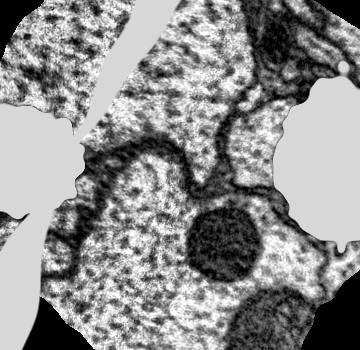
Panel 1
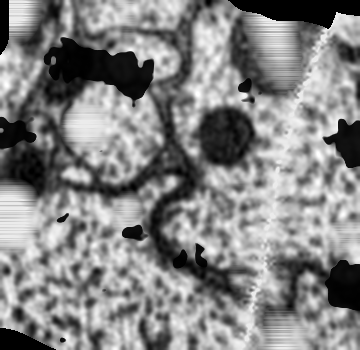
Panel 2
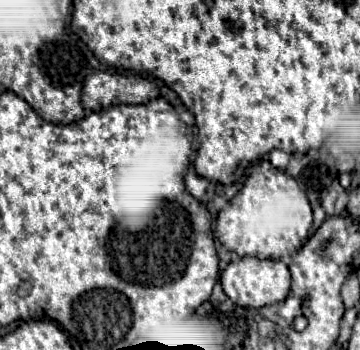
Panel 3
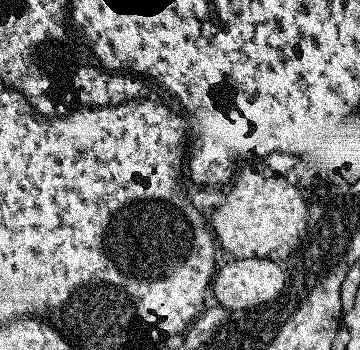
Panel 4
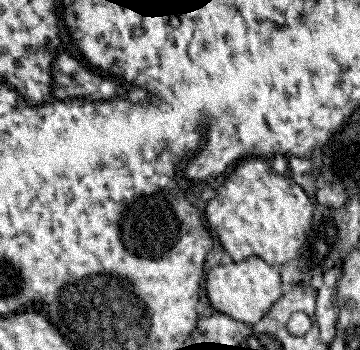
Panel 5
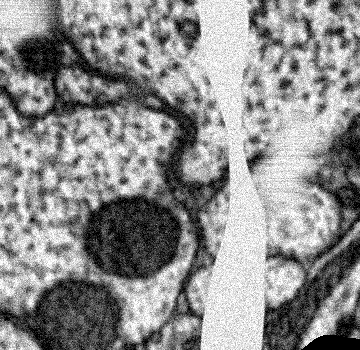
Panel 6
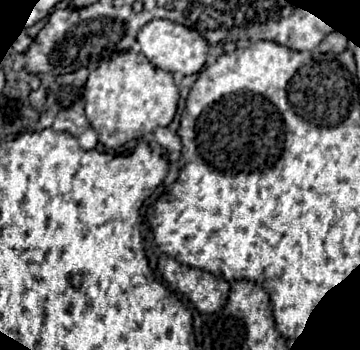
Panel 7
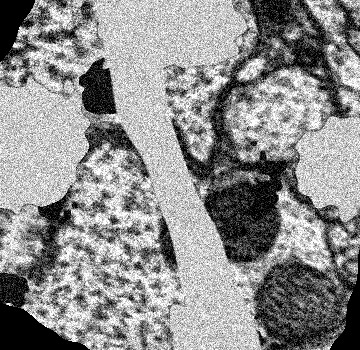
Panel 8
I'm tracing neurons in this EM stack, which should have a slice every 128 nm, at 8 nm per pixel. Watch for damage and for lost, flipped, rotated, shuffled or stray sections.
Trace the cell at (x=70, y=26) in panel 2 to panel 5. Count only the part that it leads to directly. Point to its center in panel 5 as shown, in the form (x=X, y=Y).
(x=327, y=312)

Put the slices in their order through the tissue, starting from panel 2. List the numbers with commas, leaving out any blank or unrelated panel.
2, 5, 1, 8, 6, 4, 7, 3

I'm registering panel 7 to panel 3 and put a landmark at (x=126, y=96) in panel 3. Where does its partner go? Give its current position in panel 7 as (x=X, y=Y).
(x=186, y=270)

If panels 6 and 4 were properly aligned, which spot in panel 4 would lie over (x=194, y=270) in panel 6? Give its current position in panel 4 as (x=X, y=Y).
(x=216, y=268)

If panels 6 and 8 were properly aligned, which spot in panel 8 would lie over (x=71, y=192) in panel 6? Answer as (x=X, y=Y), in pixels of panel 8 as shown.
(x=140, y=258)

